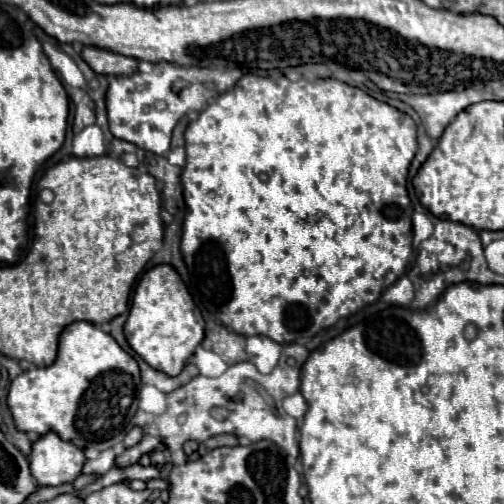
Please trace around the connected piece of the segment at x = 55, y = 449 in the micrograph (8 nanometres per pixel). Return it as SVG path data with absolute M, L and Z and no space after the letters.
M50 431L32 445L30 473L38 485L56 487L72 483L82 473L84 461L86 457L80 447Z

